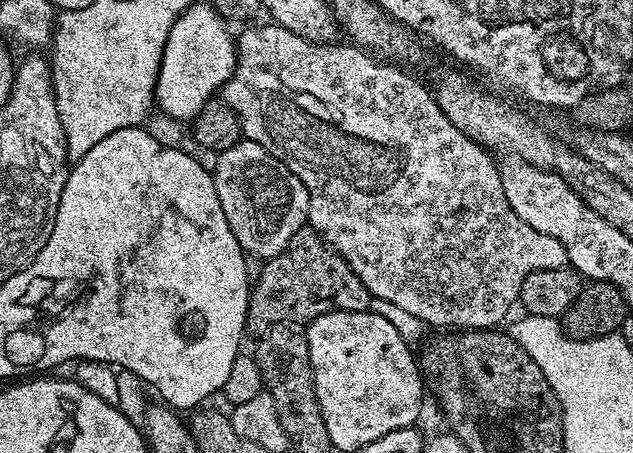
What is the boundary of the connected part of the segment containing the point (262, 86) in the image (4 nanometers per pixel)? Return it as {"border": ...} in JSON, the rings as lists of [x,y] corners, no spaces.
{"border":[[[266,23],[266,25],[257,25],[254,29],[246,31],[242,37],[236,38],[237,43],[237,69],[231,74],[229,80],[221,86],[219,90],[220,100],[231,107],[231,111],[235,111],[235,115],[241,124],[241,131],[246,141],[254,141],[265,148],[272,157],[279,159],[286,167],[295,175],[299,175],[299,179],[303,183],[303,187],[307,187],[309,192],[309,219],[307,222],[308,228],[314,233],[321,235],[322,241],[326,245],[330,245],[341,258],[351,267],[351,271],[355,271],[355,275],[359,275],[359,279],[363,283],[363,287],[367,287],[370,298],[381,301],[386,301],[389,305],[394,305],[397,309],[402,309],[409,317],[414,317],[417,321],[422,321],[425,325],[438,325],[441,331],[472,331],[475,329],[497,329],[500,326],[500,321],[512,311],[521,300],[521,288],[523,287],[523,279],[527,279],[527,275],[531,275],[531,271],[547,271],[548,269],[563,269],[567,265],[567,247],[563,243],[559,243],[559,239],[551,239],[551,235],[543,235],[543,231],[535,231],[535,227],[527,227],[527,223],[523,223],[523,219],[519,219],[519,215],[515,215],[515,211],[511,211],[511,203],[507,203],[507,195],[503,195],[503,179],[501,178],[501,170],[498,162],[490,155],[490,152],[484,145],[472,141],[470,137],[463,131],[459,131],[459,127],[455,127],[455,123],[451,123],[451,119],[447,119],[447,115],[443,115],[443,111],[439,107],[436,96],[432,92],[429,93],[412,77],[409,73],[404,73],[404,68],[398,67],[393,63],[382,63],[376,56],[370,55],[366,50],[352,44],[344,43],[345,45],[337,45],[338,43],[318,43],[316,41],[308,41],[299,35],[295,35],[291,31],[284,29],[282,25],[274,25]]]}

